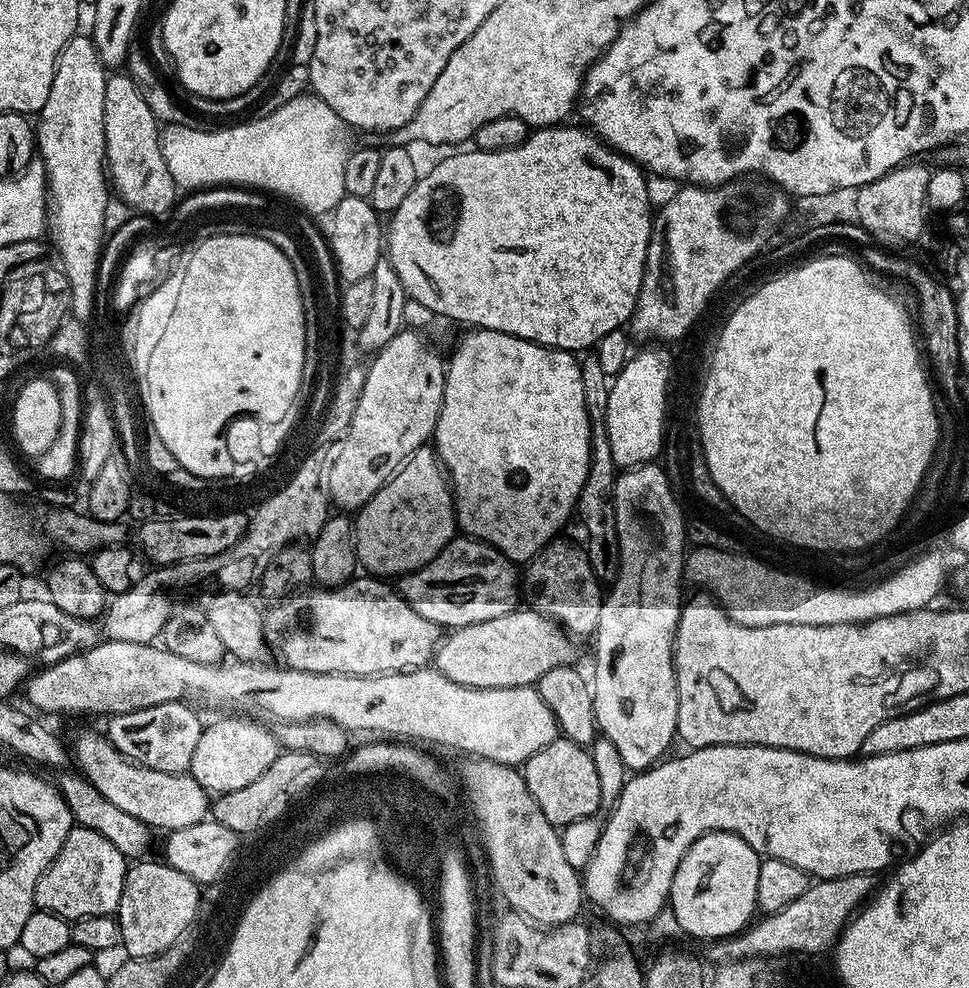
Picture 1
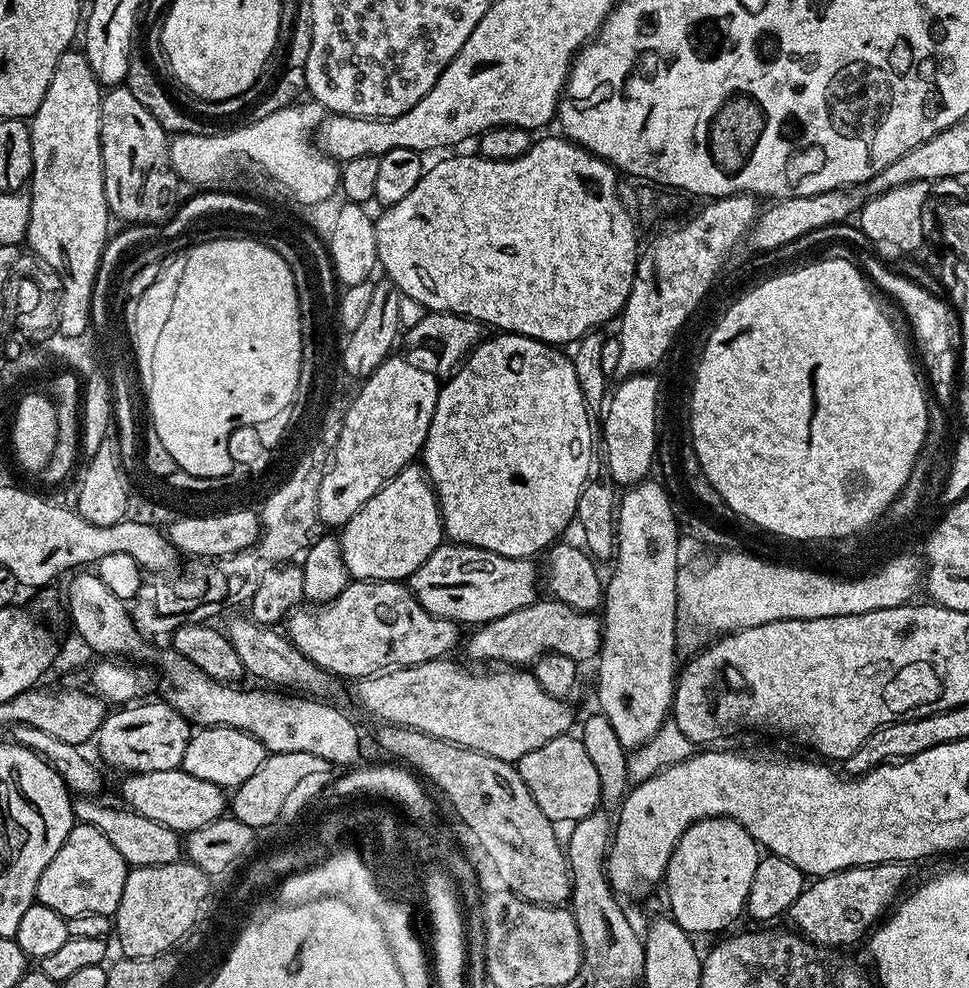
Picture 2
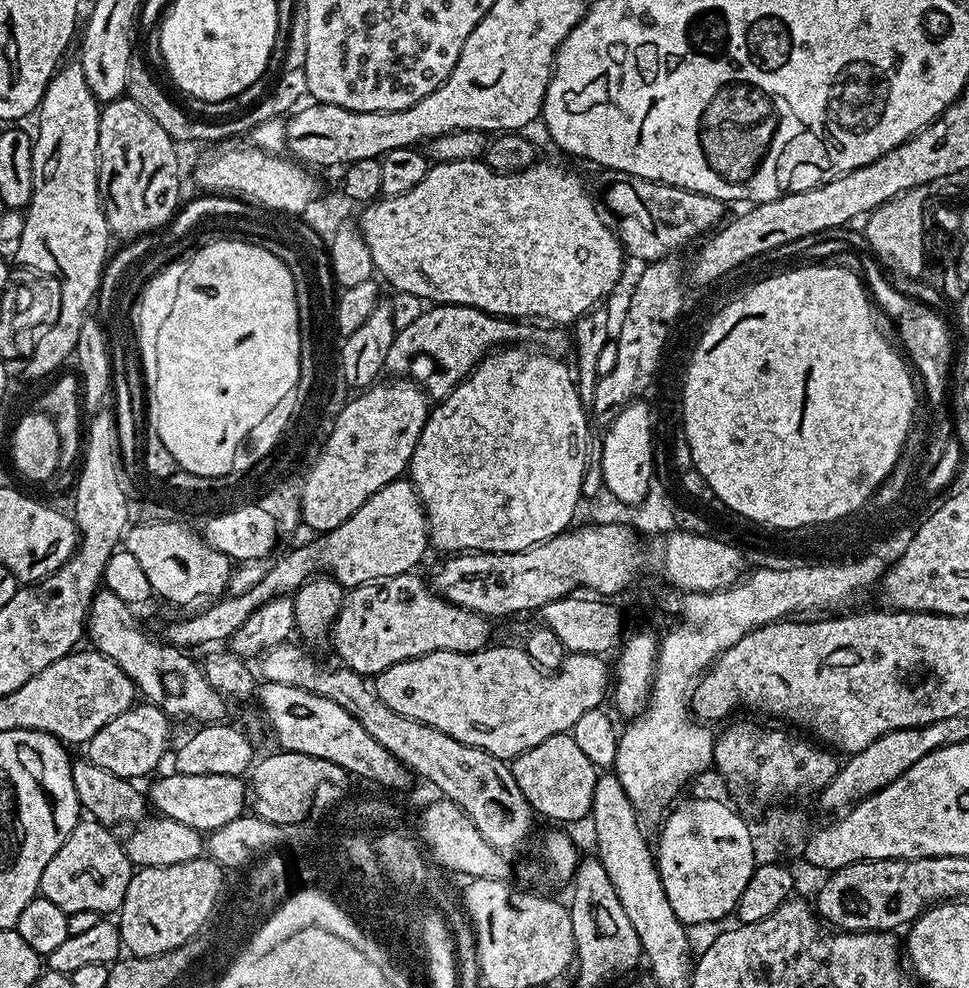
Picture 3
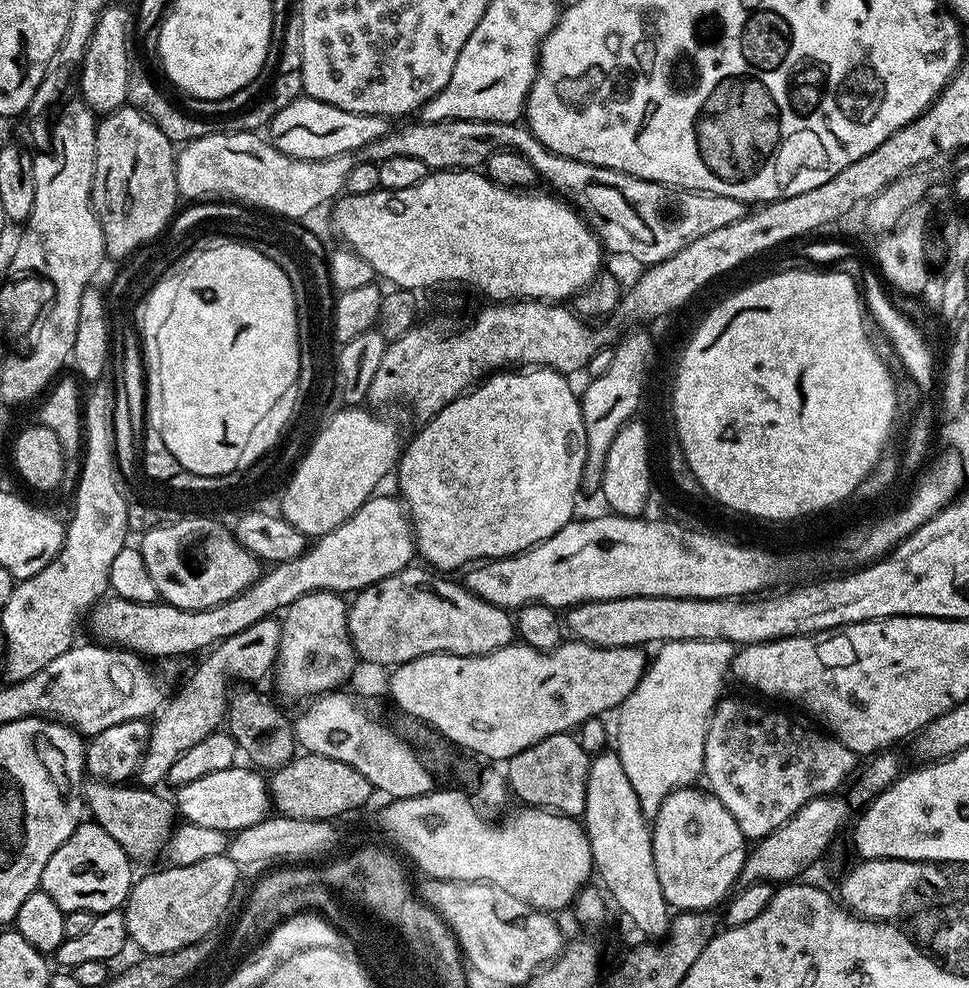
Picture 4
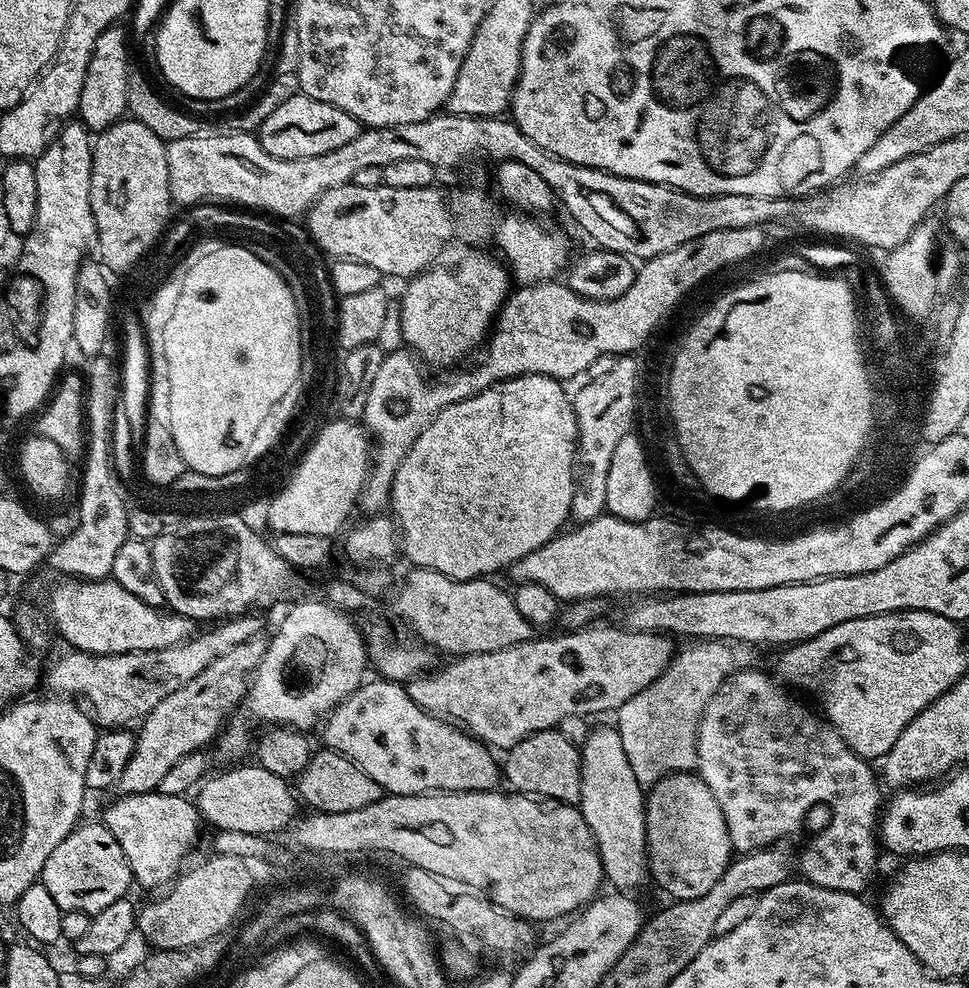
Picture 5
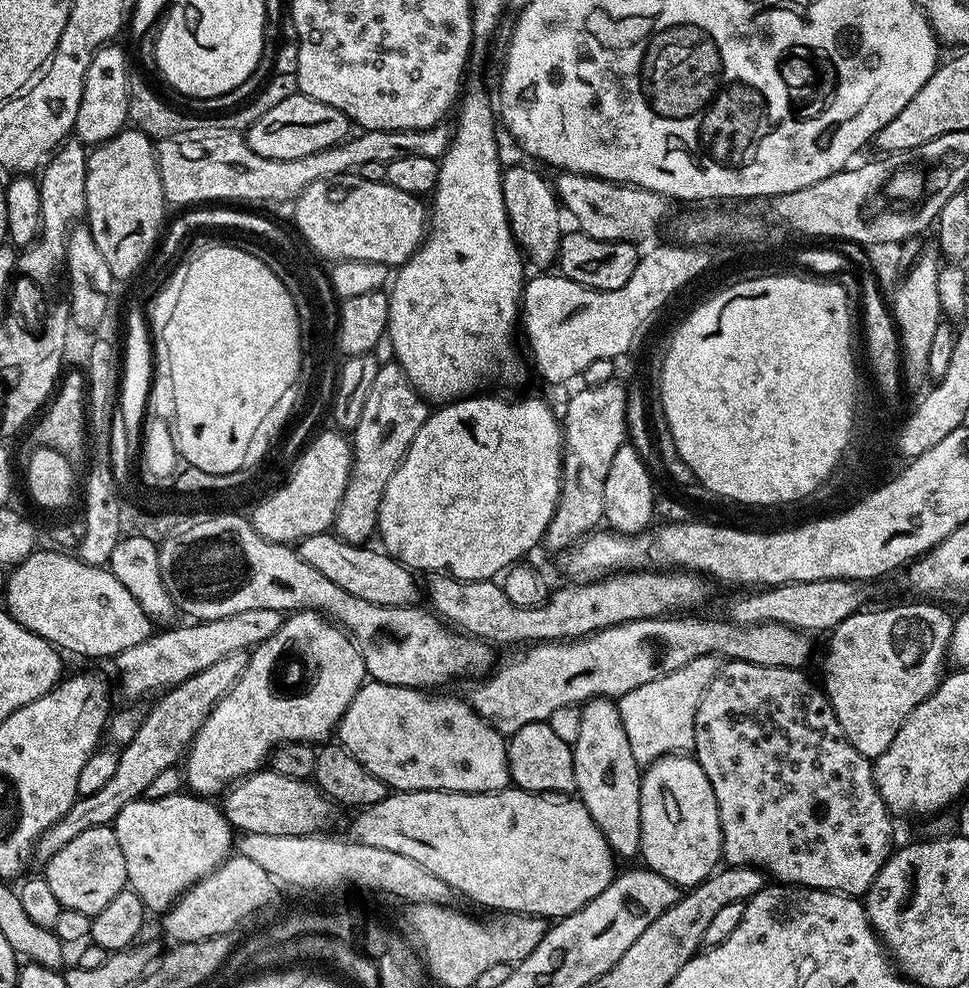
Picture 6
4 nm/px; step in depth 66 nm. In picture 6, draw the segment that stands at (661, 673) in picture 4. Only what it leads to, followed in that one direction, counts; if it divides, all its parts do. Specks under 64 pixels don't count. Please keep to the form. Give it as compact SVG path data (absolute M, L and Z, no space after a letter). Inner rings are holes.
M699 656L694 658L694 662L686 662L686 666L654 682L646 682L646 686L638 686L638 690L630 690L630 694L619 697L618 707L622 726L626 730L626 738L630 738L630 751L634 753L634 758L640 765L650 765L663 756L688 754L693 751L694 722L698 714L698 702L702 702L702 694L706 694L710 682L716 676L717 667L717 657Z

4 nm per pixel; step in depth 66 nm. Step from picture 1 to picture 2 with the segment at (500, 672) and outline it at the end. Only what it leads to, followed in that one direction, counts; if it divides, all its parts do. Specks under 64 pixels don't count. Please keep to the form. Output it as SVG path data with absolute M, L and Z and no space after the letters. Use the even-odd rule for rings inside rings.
M551 598L537 599L535 604L526 606L522 610L514 610L514 614L506 614L502 618L494 618L488 624L479 625L476 632L468 640L468 656L472 660L497 660L500 666L531 666L541 656L556 652L577 662L583 660L595 661L600 655L602 643L602 620L592 612L582 612L571 604L563 604L560 600Z

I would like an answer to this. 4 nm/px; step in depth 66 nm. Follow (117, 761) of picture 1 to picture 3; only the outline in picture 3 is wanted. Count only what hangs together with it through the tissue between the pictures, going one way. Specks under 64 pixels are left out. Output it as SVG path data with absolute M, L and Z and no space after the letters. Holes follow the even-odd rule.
M226 774L171 775L162 777L153 786L152 796L150 792L151 807L153 804L159 815L174 818L174 822L186 822L186 826L194 826L201 834L211 834L215 828L245 815L246 784L241 777Z

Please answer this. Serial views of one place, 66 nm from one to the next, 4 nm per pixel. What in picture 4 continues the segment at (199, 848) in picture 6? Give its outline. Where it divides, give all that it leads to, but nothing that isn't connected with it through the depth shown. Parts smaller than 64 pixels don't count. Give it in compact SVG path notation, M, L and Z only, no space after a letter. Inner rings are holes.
M89 779L83 785L82 796L91 819L122 846L122 850L133 861L152 860L165 851L168 837L174 827L174 804L171 799L159 796L159 791L143 786L131 788L131 783L110 784L106 780Z

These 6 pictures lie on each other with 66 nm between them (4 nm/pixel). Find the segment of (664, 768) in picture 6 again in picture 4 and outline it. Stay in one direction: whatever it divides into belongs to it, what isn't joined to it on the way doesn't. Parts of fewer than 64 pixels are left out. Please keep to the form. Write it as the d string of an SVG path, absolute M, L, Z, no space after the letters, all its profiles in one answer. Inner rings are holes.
M689 786L672 791L662 802L650 827L654 866L658 870L658 883L662 886L662 894L669 909L707 913L708 908L714 907L715 904L723 905L737 887L744 860L750 851L750 844L744 839L742 830L738 830L738 822L730 818L730 810L726 810L726 806L722 806L722 802L718 802L718 798L712 795L711 791L699 792L698 789L699 787Z

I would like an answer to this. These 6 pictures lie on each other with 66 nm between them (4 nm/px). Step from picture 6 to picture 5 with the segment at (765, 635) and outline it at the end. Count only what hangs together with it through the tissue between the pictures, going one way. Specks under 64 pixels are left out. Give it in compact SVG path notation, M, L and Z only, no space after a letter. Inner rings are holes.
M600 626L568 630L563 633L565 636L548 636L545 640L539 640L539 638L523 640L520 644L497 652L479 652L473 656L457 656L449 659L447 661L449 664L445 668L438 669L439 667L437 667L435 670L413 676L411 680L407 681L406 687L412 701L422 710L434 712L436 715L452 721L453 724L463 728L469 736L475 736L477 740L481 740L483 744L489 745L493 749L507 750L513 748L518 742L522 742L522 738L526 738L530 734L544 732L547 728L556 728L559 725L559 720L568 720L571 716L592 716L595 712L615 713L616 709L621 708L626 702L630 702L630 698L634 698L634 694L646 690L646 686L650 686L650 682L659 678L670 666L673 656L678 651L677 645L672 645L675 644L673 637L662 632L631 632L623 626L617 626L617 628L596 627Z

